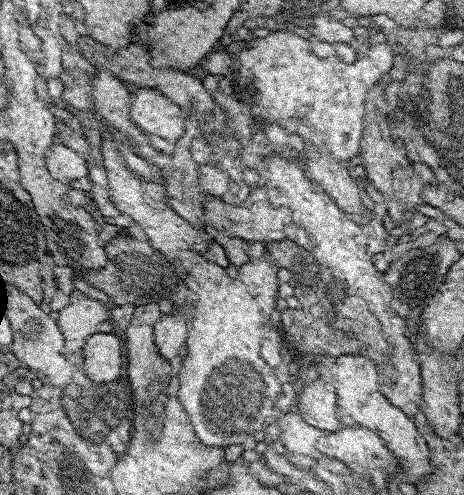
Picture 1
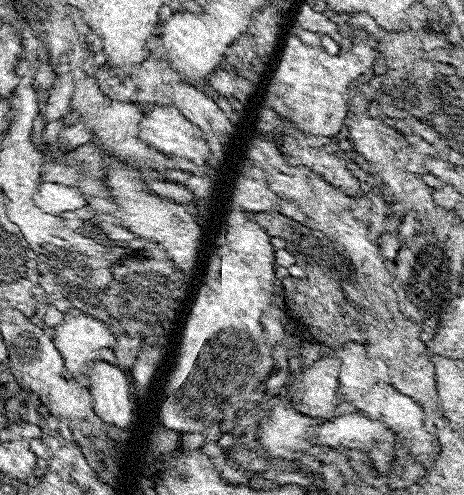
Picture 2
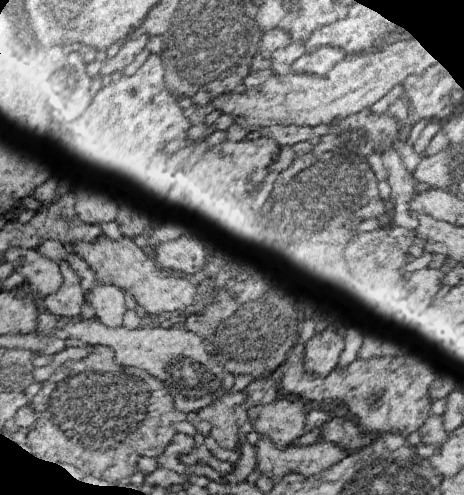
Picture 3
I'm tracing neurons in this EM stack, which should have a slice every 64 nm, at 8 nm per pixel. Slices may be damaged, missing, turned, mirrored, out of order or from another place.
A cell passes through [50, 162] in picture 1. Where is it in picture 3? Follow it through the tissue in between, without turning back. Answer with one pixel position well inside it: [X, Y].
[109, 304]

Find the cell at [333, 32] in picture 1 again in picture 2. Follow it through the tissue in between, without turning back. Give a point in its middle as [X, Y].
[310, 20]

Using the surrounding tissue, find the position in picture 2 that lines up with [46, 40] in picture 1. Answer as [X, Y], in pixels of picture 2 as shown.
[63, 77]

